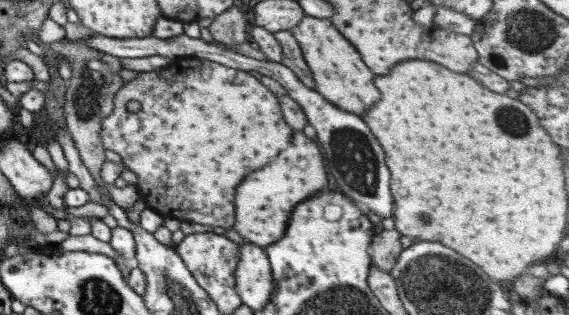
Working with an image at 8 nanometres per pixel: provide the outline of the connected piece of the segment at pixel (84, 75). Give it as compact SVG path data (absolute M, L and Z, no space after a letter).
M66 37L59 40L50 47L56 54L63 54L67 61L71 62L71 78L67 80L65 89L65 105L63 107L66 116L66 131L72 137L75 147L78 149L81 161L87 166L90 174L94 177L97 184L109 190L110 198L121 209L133 208L133 203L140 199L137 186L128 184L123 188L116 187L115 184L102 181L100 173L103 163L105 163L105 148L103 147L100 131L102 119L113 112L115 105L115 95L119 93L120 87L125 83L119 76L119 71L123 69L119 58L102 51L92 49L87 51L85 44L81 41L71 41Z

